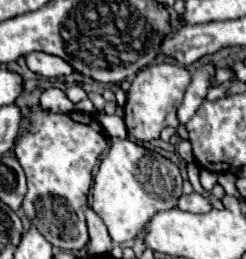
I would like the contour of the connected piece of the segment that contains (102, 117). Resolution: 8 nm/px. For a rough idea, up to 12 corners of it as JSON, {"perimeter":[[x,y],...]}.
{"perimeter":[[95,115],[108,136],[130,139],[124,119],[118,115]]}

